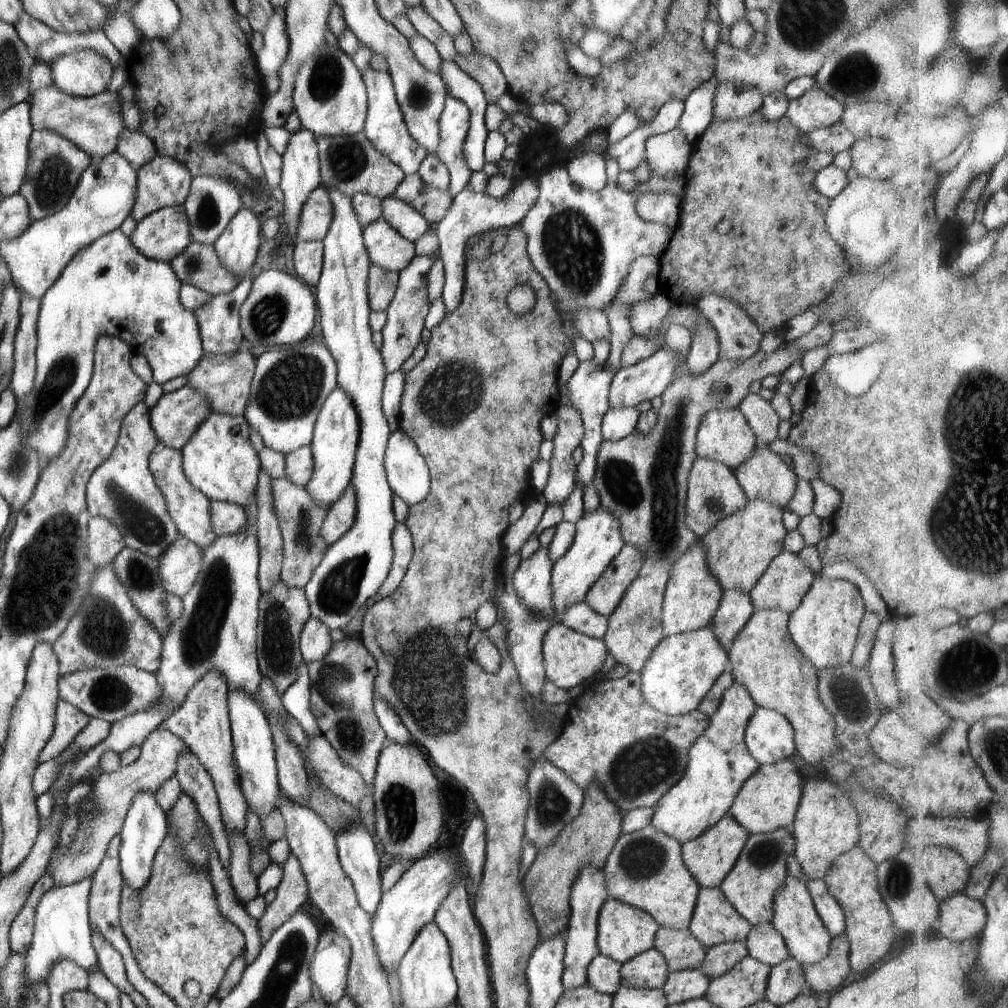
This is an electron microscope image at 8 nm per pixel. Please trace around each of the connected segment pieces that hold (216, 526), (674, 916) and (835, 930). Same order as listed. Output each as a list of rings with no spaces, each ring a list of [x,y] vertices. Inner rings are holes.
[[[210,499],[210,524],[216,536],[228,536],[244,530],[248,526],[248,516],[236,504]]]
[[[648,824],[642,830],[622,833],[610,855],[605,859],[604,874],[606,874],[606,892],[610,898],[648,912],[659,926],[677,930],[688,929],[700,887],[688,870],[688,866],[684,864],[678,840],[656,830],[652,824]]]
[[[810,880],[806,882],[806,890],[812,898],[813,906],[824,926],[832,937],[841,936],[846,930],[846,918],[840,904],[834,896],[828,892],[826,884],[822,880]]]

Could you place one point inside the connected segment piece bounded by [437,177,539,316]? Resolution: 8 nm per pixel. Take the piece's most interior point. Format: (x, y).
(471, 214)

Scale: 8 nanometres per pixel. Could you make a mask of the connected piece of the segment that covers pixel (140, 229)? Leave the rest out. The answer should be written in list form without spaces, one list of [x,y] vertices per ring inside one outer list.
[[[184,206],[166,207],[138,221],[129,238],[147,258],[170,263],[190,244],[190,224]]]

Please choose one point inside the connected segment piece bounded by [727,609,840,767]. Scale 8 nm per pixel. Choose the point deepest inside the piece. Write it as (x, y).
(764, 659)

